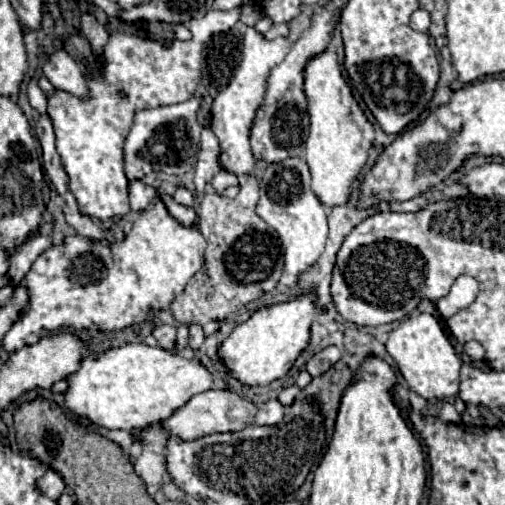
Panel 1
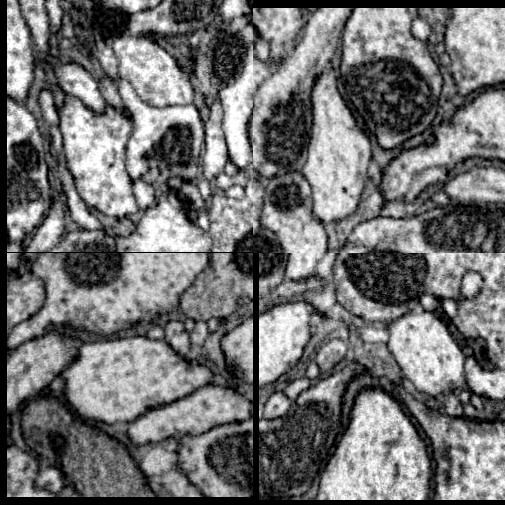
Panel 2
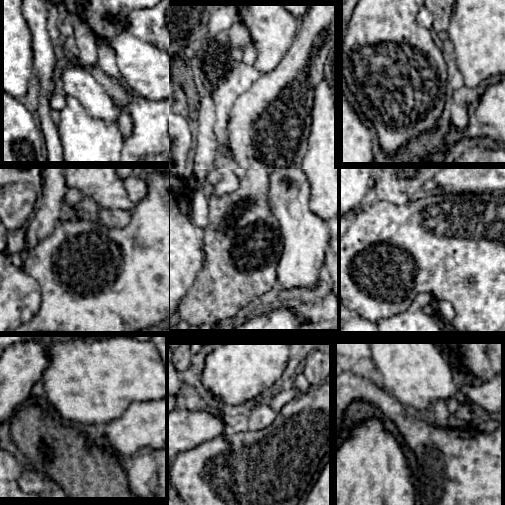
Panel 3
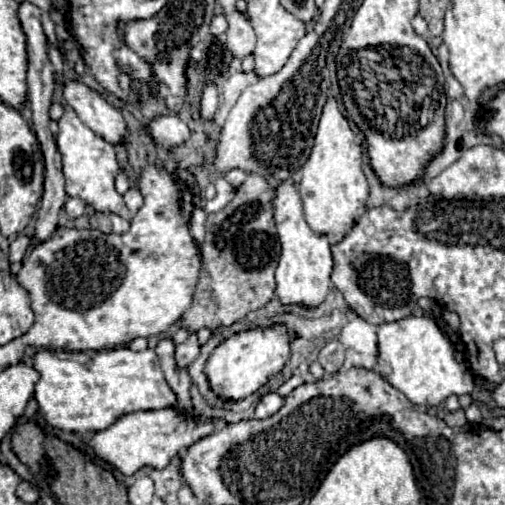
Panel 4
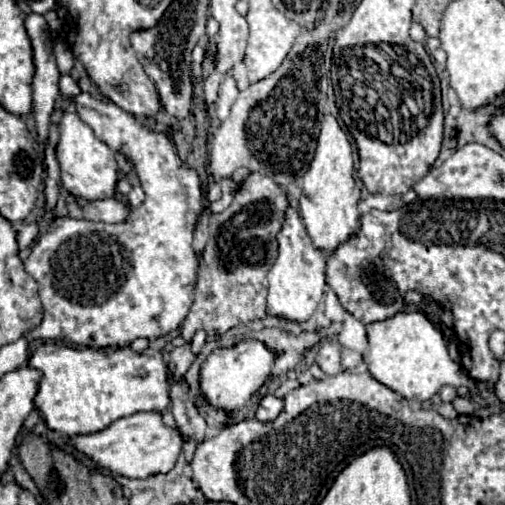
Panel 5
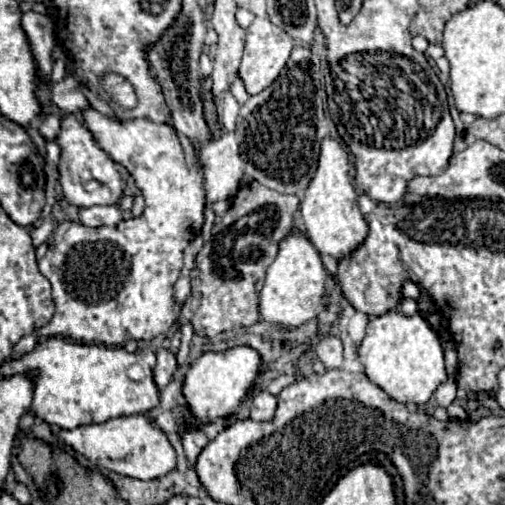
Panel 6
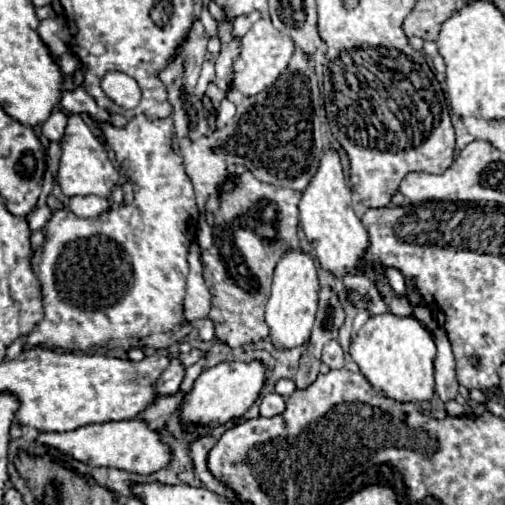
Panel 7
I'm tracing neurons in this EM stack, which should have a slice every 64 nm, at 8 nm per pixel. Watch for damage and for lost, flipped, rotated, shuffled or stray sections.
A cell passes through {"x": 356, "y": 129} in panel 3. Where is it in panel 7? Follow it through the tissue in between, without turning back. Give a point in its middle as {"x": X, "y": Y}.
{"x": 328, "y": 219}

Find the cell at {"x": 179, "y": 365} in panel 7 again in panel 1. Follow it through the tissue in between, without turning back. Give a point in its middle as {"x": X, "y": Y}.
{"x": 196, "y": 332}

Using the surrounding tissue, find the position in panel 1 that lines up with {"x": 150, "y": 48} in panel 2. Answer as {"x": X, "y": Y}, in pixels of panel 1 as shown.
{"x": 144, "y": 49}

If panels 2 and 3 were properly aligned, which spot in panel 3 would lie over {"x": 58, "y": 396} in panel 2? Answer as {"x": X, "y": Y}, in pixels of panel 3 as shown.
{"x": 47, "y": 395}

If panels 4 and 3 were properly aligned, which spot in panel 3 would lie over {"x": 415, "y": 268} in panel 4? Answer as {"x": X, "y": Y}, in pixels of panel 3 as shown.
{"x": 412, "y": 262}

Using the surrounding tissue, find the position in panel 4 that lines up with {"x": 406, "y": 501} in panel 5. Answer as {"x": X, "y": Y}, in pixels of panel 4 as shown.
{"x": 410, "y": 504}

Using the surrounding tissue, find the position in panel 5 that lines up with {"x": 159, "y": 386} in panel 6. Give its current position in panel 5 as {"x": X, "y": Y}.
{"x": 164, "y": 386}

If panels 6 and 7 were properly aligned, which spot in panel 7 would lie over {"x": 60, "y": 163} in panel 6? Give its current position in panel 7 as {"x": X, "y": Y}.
{"x": 60, "y": 153}

